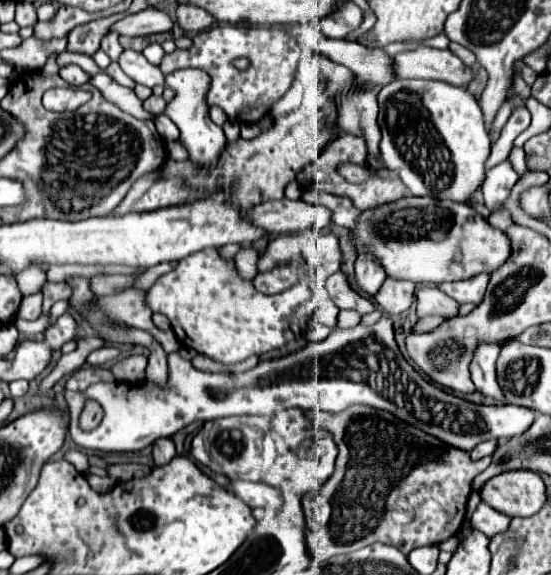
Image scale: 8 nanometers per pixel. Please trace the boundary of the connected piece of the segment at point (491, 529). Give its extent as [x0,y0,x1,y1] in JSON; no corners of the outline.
[469,503,511,537]

